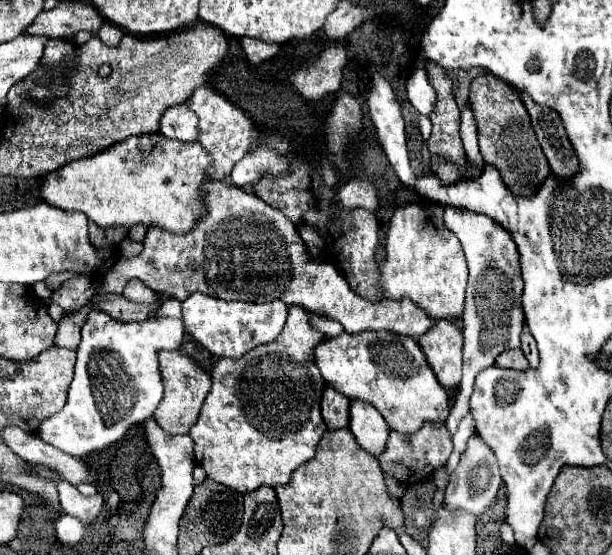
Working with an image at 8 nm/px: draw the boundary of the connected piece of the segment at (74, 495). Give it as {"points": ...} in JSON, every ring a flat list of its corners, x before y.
{"points":[[56,481,56,483,58,483,59,500,63,512,78,517,84,527,92,525,100,513,102,495,96,493,94,497,84,497,74,485,66,481]]}

